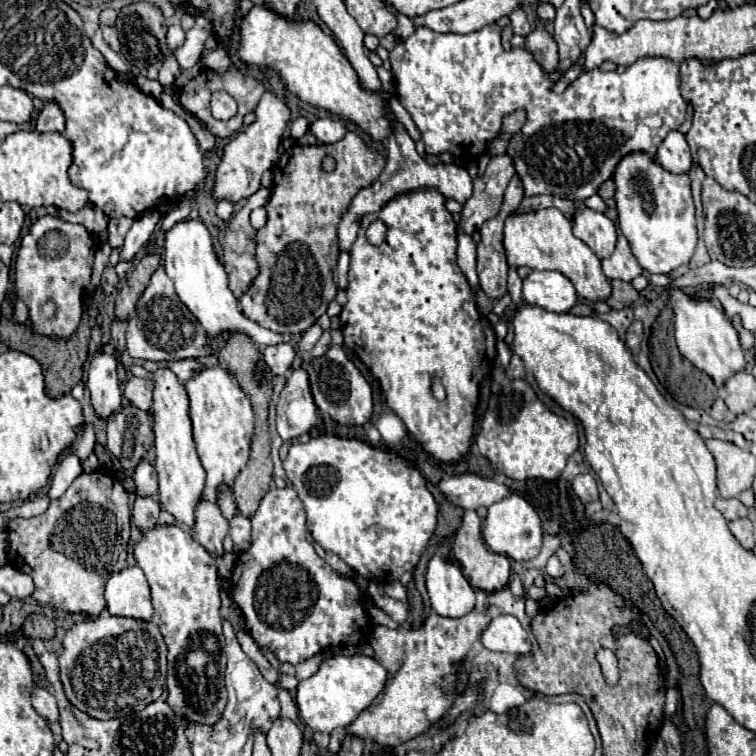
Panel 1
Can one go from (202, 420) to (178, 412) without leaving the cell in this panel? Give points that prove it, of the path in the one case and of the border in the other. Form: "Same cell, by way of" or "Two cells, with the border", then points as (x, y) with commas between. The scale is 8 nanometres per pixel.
Two cells, with the border (184, 383), (190, 400), (192, 435), (199, 460), (206, 472), (206, 482), (203, 491), (200, 493), (200, 500)

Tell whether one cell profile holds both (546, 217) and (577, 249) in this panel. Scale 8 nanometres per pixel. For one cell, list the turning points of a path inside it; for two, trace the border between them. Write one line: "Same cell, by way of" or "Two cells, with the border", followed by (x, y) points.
Same cell, by way of (564, 230)

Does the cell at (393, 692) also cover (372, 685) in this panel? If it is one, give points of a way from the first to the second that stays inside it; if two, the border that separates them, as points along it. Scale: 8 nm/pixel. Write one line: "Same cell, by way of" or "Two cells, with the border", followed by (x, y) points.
Two cells, with the border (344, 730), (377, 698), (379, 692), (385, 687), (385, 682), (388, 678), (387, 669), (380, 660), (377, 660), (377, 657), (374, 657)

